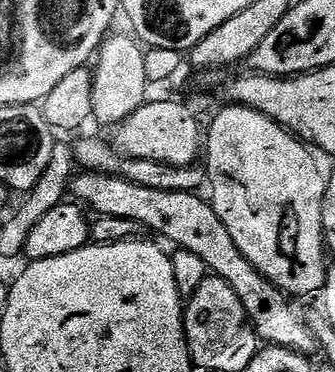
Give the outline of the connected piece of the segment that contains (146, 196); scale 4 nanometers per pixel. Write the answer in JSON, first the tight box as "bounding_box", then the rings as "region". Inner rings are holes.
{"bounding_box":[71,169,319,356],"region":[[[85,169],[74,174],[71,180],[71,195],[82,204],[89,203],[88,210],[95,211],[93,213],[98,216],[110,215],[130,219],[142,228],[150,227],[154,236],[162,235],[157,237],[162,240],[170,239],[171,242],[177,243],[173,245],[178,248],[203,257],[206,268],[216,278],[227,281],[231,289],[235,289],[235,297],[243,301],[243,309],[254,331],[266,344],[290,347],[293,351],[300,351],[302,355],[307,356],[312,356],[313,350],[318,350],[319,344],[313,335],[312,326],[308,322],[304,323],[300,313],[289,304],[292,303],[290,296],[267,277],[263,277],[263,273],[259,273],[255,265],[251,265],[251,261],[247,261],[247,257],[239,253],[239,245],[231,241],[231,233],[227,233],[227,225],[219,221],[219,213],[215,213],[212,202],[208,198],[200,199],[197,191],[149,189],[147,185],[137,185],[135,181],[125,179],[121,175],[104,175]]]}

